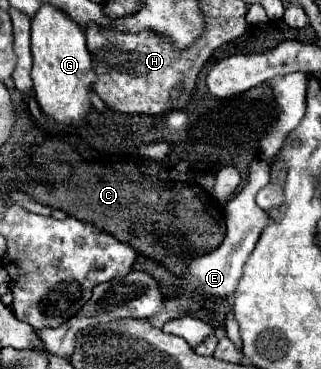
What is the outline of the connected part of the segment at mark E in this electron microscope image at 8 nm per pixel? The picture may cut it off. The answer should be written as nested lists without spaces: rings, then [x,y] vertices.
[[[254,161],[248,167],[248,183],[244,185],[244,189],[226,205],[226,237],[222,241],[222,245],[218,249],[214,249],[212,253],[206,253],[202,257],[194,257],[194,261],[188,263],[188,269],[184,273],[184,283],[180,285],[180,293],[174,299],[166,299],[164,309],[158,315],[152,315],[148,321],[154,327],[162,327],[166,321],[172,321],[176,317],[186,315],[188,311],[194,311],[196,299],[204,301],[204,299],[228,299],[234,295],[236,285],[242,277],[244,265],[262,233],[262,229],[268,225],[268,217],[266,211],[262,211],[256,205],[256,193],[270,181],[270,165],[266,161]]]

